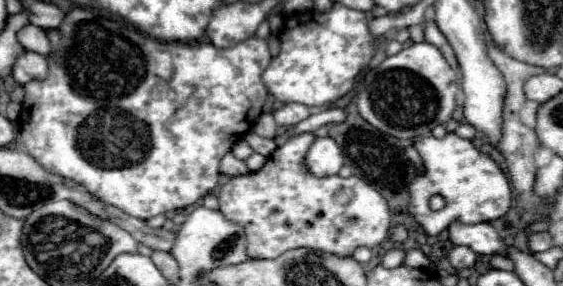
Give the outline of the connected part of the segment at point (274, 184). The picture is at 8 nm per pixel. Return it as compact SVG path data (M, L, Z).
M302 133L288 139L282 147L278 147L264 163L262 169L232 177L228 183L220 187L218 201L220 211L228 221L242 225L246 229L246 253L250 259L274 259L290 249L308 247L314 251L334 253L338 257L352 257L358 247L376 247L380 245L390 233L390 211L384 197L372 189L360 177L314 177L306 169L306 153L314 143L314 133Z

